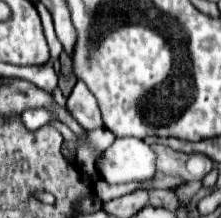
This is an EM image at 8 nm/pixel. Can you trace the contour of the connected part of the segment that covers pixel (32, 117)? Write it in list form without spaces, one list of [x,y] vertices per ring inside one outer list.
[[[28,109],[26,113],[22,113],[22,123],[30,131],[34,131],[34,123],[48,123],[52,119],[54,115],[50,115],[50,111],[46,109]]]

